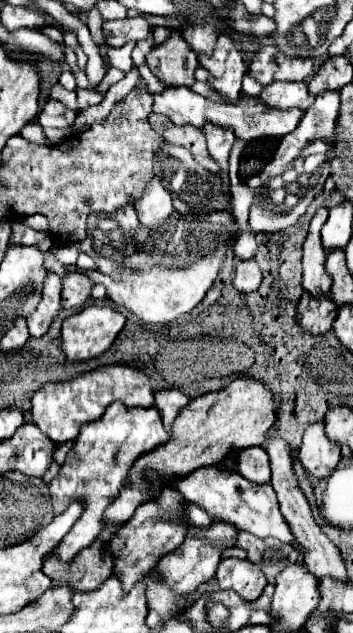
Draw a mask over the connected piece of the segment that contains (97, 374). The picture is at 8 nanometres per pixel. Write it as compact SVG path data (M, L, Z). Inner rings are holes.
M109 364L99 366L91 372L77 374L75 378L65 382L49 382L33 394L31 416L33 422L39 426L39 430L47 434L53 442L67 442L77 438L81 424L95 422L97 418L101 418L105 408L115 400L125 402L125 406L141 406L141 408L153 406L153 390L149 378L133 366Z

